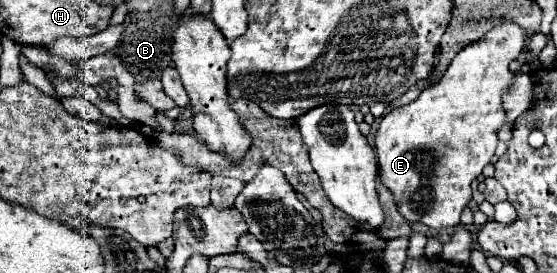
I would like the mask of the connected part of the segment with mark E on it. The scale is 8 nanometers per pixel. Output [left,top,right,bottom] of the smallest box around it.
[374,23,528,229]

